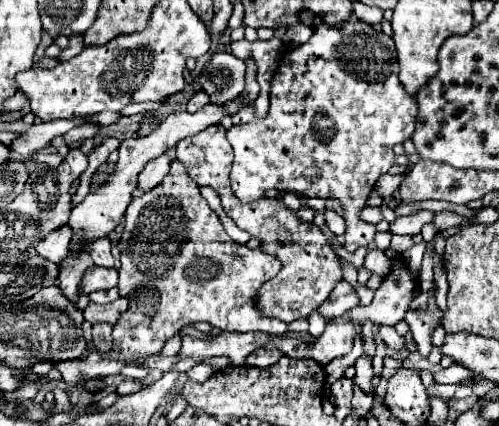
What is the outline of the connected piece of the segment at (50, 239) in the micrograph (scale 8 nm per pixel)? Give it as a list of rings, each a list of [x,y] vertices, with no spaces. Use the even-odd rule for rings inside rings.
[[[69,224],[57,228],[51,232],[51,236],[45,236],[45,240],[41,240],[37,244],[37,252],[47,258],[49,262],[57,262],[63,260],[69,254],[69,240],[71,240],[73,232],[69,232]]]

